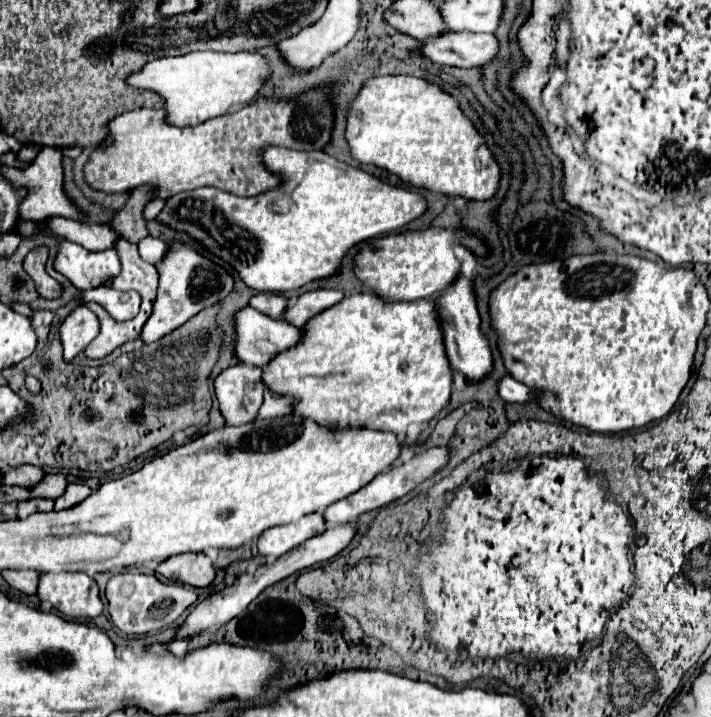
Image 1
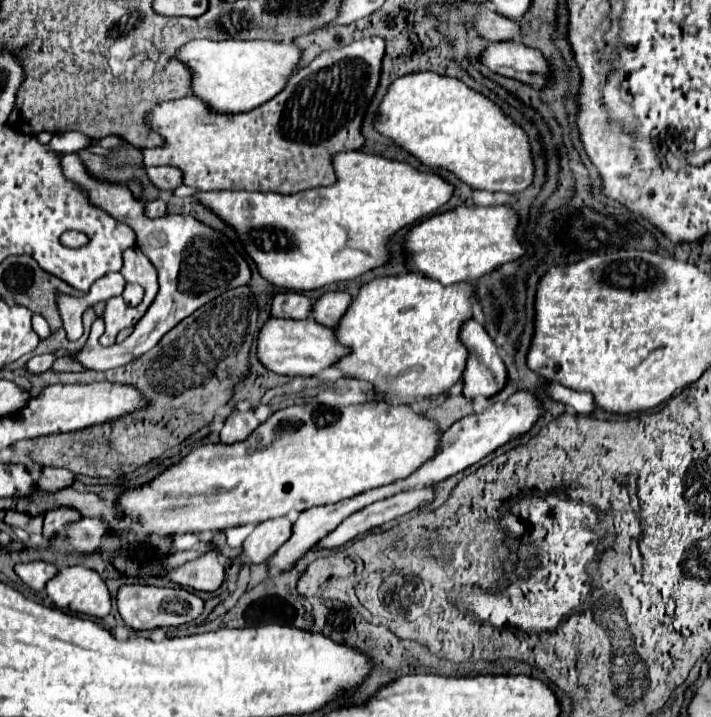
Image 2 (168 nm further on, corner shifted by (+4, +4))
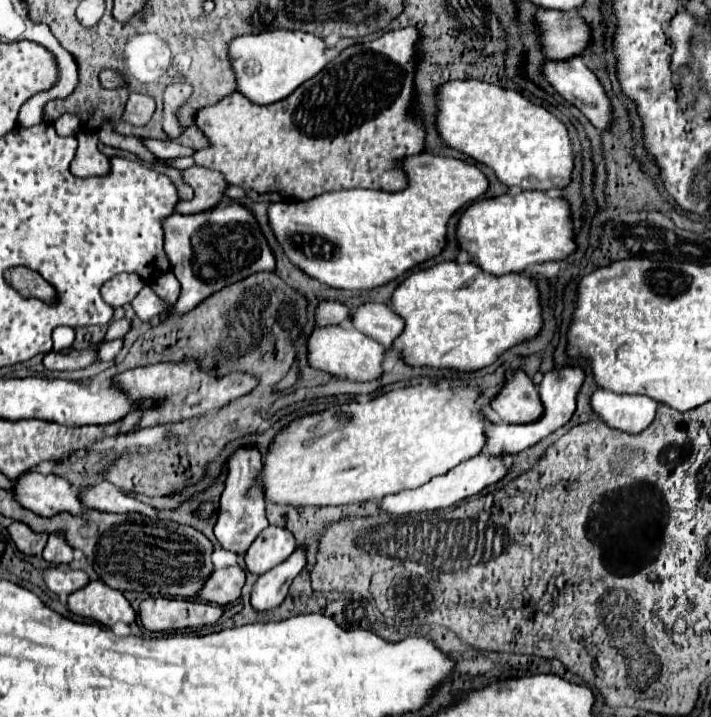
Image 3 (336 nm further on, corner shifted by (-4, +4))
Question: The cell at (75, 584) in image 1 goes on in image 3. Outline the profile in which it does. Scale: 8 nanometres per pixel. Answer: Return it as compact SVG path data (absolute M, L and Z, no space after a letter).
M93 580L85 588L73 592L67 602L73 614L107 628L113 628L117 622L133 624L137 618L129 600L119 590L105 586L101 580Z

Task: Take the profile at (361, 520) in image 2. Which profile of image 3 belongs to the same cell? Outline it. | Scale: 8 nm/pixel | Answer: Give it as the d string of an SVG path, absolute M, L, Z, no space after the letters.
M479 454L479 456L459 464L457 468L453 468L449 474L437 476L431 482L419 486L419 488L403 490L403 492L397 492L397 494L391 494L391 496L383 498L381 508L385 512L389 512L389 514L399 516L399 514L411 514L411 512L423 512L423 510L439 510L439 508L453 506L453 504L457 504L457 502L461 502L461 500L465 500L469 496L479 494L483 488L501 482L509 474L511 464L513 464L513 460L511 460L509 454L499 454L499 456Z

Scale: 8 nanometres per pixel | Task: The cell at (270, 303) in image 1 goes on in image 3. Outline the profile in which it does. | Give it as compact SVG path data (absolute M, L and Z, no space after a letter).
M321 302L317 306L317 326L331 326L331 324L345 324L349 322L351 310L341 302Z

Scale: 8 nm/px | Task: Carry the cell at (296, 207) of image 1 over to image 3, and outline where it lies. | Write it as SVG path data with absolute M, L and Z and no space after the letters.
M423 152L409 160L409 186L401 192L355 188L307 202L275 202L269 218L285 254L303 272L331 288L371 290L439 256L447 246L449 218L487 188L489 180L477 166Z

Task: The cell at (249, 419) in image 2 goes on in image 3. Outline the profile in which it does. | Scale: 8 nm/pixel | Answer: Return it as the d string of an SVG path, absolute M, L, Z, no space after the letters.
M241 448L231 454L229 460L229 476L225 482L225 490L221 494L219 518L215 524L215 536L221 548L245 554L253 540L269 526L265 518L265 498L263 498L263 484L261 484L261 454L257 448Z

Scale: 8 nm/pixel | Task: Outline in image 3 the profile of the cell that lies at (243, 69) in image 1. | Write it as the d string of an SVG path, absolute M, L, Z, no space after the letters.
M273 30L261 34L239 36L229 44L229 58L237 76L237 86L243 96L255 104L273 104L287 98L305 80L317 76L327 64L327 44L309 32Z

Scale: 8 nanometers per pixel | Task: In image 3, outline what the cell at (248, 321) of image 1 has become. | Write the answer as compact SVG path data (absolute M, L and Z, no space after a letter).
M349 324L317 328L313 332L313 336L309 338L309 362L311 362L311 366L325 370L333 376L353 380L353 382L365 382L365 380L381 378L383 360L385 360L385 346L379 344L377 340L365 336L363 332L357 332Z

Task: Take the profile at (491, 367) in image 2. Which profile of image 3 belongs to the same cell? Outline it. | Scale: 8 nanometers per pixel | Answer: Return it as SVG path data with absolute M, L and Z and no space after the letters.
M517 370L513 380L491 398L489 406L497 424L533 424L543 416L537 386L521 370Z

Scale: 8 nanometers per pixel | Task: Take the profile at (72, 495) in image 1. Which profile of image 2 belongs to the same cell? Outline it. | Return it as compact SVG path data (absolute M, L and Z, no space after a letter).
M53 508L49 512L45 512L45 526L43 526L43 536L49 538L53 536L63 524L79 520L81 512L77 512L77 508Z

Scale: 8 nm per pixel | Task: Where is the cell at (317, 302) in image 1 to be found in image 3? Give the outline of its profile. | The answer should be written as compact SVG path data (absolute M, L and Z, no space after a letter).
M377 302L361 304L351 316L351 324L359 332L373 336L377 342L389 348L405 328L405 322L401 320L401 316L397 316L387 304L377 304Z

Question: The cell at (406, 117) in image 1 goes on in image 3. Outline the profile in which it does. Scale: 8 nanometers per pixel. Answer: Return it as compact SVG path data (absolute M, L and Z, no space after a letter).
M479 80L447 82L439 90L437 128L451 148L487 164L507 186L551 190L571 182L575 164L567 126L515 90Z

